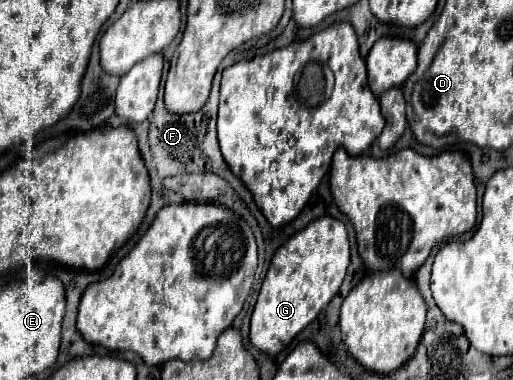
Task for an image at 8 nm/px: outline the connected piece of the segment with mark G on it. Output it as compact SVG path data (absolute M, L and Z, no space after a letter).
M321 216L287 240L273 256L257 304L251 314L251 342L259 350L279 354L337 294L349 266L349 238L345 224L331 216Z

